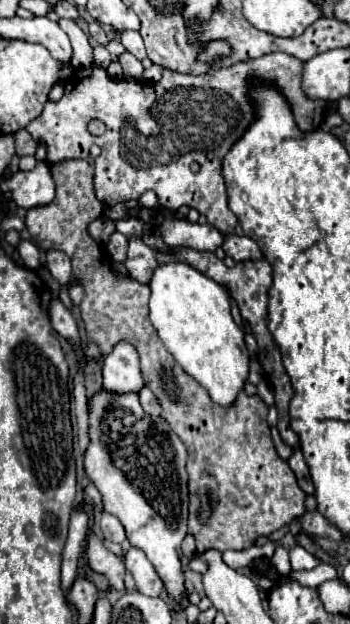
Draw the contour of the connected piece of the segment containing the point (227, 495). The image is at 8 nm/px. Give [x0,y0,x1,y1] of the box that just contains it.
[25,159,305,553]

